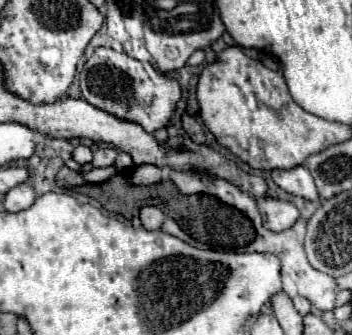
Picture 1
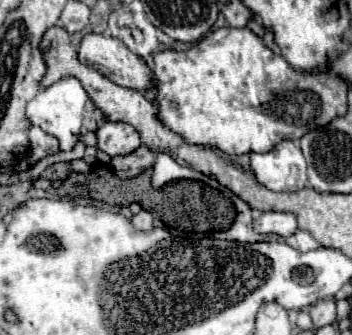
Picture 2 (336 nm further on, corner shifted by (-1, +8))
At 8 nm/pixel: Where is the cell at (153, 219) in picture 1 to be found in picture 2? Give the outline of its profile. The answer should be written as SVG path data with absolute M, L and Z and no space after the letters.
M140 210L136 216L132 216L132 224L138 228L138 230L152 230L152 214L148 210Z

